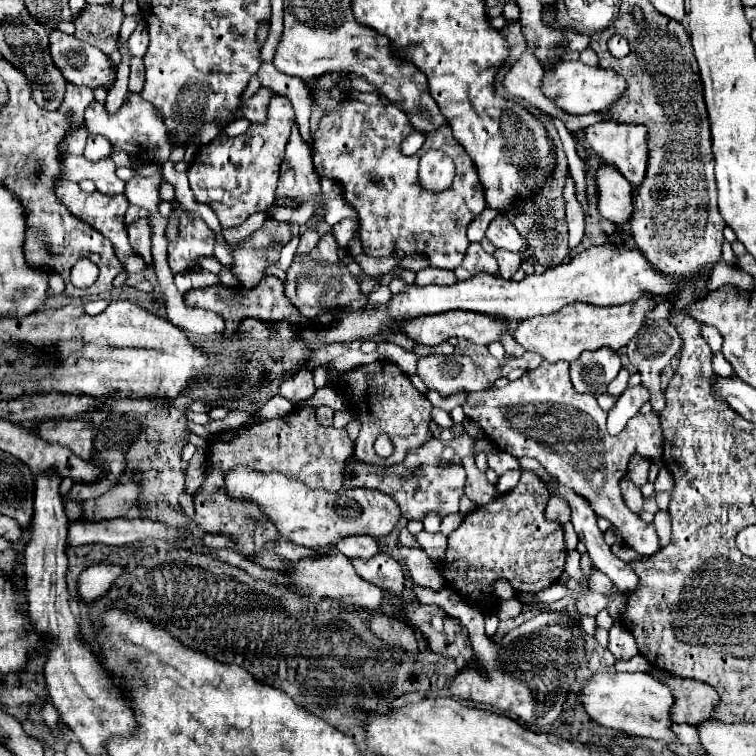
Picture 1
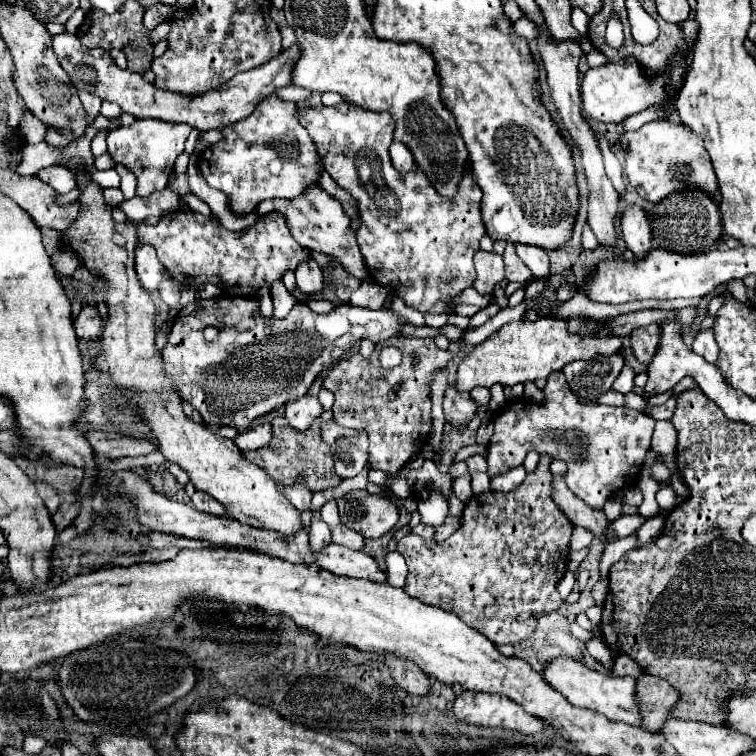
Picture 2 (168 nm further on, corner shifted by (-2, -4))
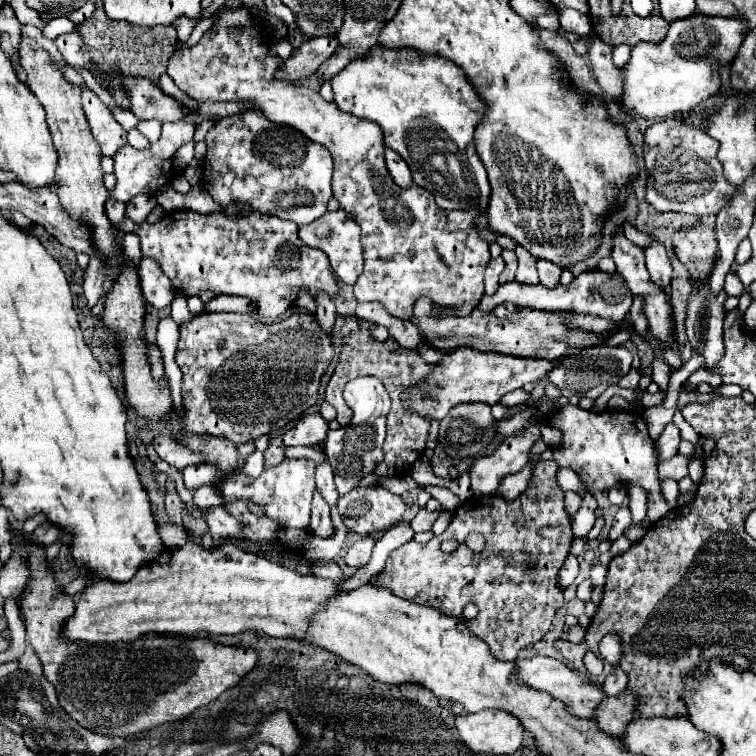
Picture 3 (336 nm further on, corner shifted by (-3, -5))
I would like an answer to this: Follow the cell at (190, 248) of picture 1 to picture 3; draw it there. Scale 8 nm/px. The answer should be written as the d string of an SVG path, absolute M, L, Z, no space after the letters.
M176 210L176 212L168 212L156 224L148 224L148 222L134 224L125 215L117 226L117 230L136 232L140 236L142 254L158 260L160 268L172 280L174 288L184 292L186 296L200 296L202 302L208 302L210 298L214 298L218 294L246 296L258 306L258 312L264 318L272 318L272 316L286 312L298 294L312 294L314 296L318 292L326 292L328 296L334 296L338 292L338 286L332 276L332 268L328 264L326 254L322 250L302 244L302 240L298 238L298 226L294 222L282 220L278 216L270 216L270 214L262 214L262 212L252 210L246 218L228 220L220 212L200 214L200 212L192 212L192 210Z

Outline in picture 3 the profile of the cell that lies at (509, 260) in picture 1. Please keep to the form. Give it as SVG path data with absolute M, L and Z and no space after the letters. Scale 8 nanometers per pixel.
M516 246L516 258L518 258L518 270L516 270L516 282L520 284L538 284L536 274L536 256L532 256L522 246Z

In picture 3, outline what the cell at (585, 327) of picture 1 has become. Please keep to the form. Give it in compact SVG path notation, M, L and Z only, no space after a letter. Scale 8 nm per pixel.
M456 348L450 352L442 362L440 368L436 368L424 384L412 388L408 394L402 396L404 404L412 406L412 412L442 420L450 408L458 402L484 402L484 404L498 404L498 400L516 388L522 388L530 382L536 382L554 368L558 360L530 360L510 354L496 354L496 352L478 352L472 348Z

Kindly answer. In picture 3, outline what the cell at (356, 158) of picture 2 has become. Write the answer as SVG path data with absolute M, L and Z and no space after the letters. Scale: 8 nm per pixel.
M222 6L216 14L218 16L212 28L202 36L202 40L196 46L182 46L172 54L168 62L168 74L172 76L176 86L180 86L180 90L196 102L252 100L258 104L258 108L264 112L268 120L276 124L288 124L304 136L308 136L310 140L320 142L328 148L328 152L334 158L334 198L346 212L352 212L356 216L356 222L362 228L364 274L354 284L356 300L382 302L392 316L398 316L402 320L410 320L410 312L414 310L414 300L418 300L418 296L430 298L440 308L460 310L462 316L466 316L466 312L472 312L480 302L480 296L484 294L482 278L486 264L490 262L488 240L482 238L476 224L476 216L482 214L482 210L466 212L436 208L434 196L430 196L430 192L426 192L424 188L398 188L384 162L384 142L378 124L356 118L348 112L340 112L340 108L334 102L324 102L320 94L314 90L276 80L274 72L280 64L280 58L264 42L264 38L268 36L264 20L252 16L252 12L246 6Z

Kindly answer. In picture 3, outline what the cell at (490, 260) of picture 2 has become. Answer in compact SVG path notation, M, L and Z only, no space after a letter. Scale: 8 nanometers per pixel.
M500 256L494 258L494 260L488 264L486 274L484 274L484 284L486 284L486 292L488 292L488 294L492 294L492 292L498 288L498 276L500 276L502 270L504 270L504 260L502 260Z

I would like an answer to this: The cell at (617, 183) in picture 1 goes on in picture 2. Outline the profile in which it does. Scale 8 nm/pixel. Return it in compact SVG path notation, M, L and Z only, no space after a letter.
M629 205L621 215L621 231L627 247L637 259L645 259L653 249L653 235L649 227L649 217L637 205Z

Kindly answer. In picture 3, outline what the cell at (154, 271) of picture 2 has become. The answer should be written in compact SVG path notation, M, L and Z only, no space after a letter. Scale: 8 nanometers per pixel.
M142 256L138 274L140 274L140 288L142 288L146 302L154 308L170 306L176 294L174 286L170 284L170 278L162 272L162 268L158 268L154 260L150 260L150 256Z

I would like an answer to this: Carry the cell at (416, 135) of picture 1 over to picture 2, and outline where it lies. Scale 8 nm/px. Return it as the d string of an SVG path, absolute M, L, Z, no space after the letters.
M391 143L389 147L389 155L391 155L391 163L399 173L409 173L413 169L413 157L409 155L409 151L405 151L403 143Z

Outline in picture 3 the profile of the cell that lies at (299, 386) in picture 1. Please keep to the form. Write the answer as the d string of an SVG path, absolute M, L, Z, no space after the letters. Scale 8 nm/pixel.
M312 412L312 414L302 416L294 424L294 428L284 432L282 438L286 446L314 446L314 444L324 442L326 432L328 432L326 420L318 412Z

